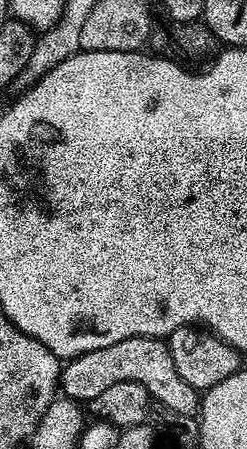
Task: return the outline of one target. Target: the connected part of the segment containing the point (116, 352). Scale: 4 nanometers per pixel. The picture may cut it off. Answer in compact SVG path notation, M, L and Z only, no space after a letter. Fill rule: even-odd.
M153 335L129 337L125 341L117 341L117 345L105 345L105 349L93 349L93 353L79 355L70 360L61 371L61 391L66 398L76 401L90 401L98 397L102 391L117 385L117 381L137 381L145 385L160 408L173 413L185 413L194 416L201 402L200 392L194 391L177 373L173 366L173 357L169 353L166 342Z

